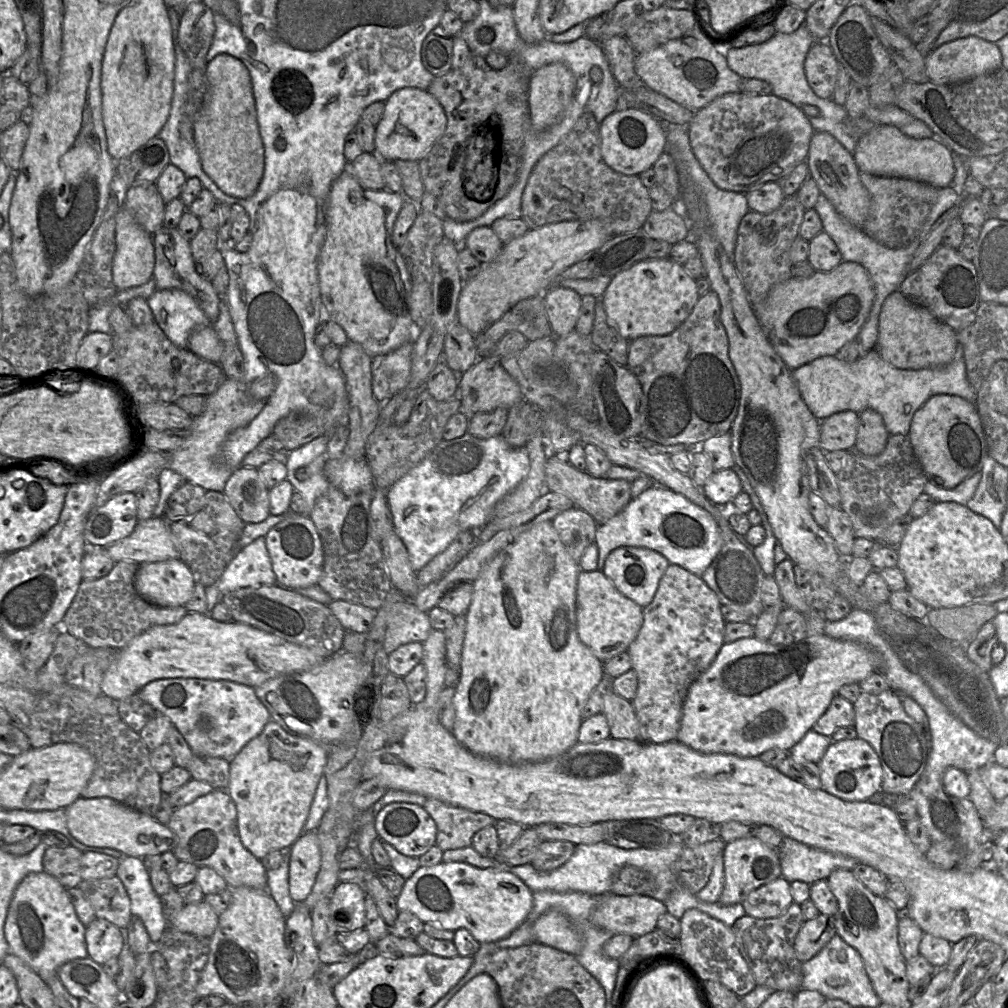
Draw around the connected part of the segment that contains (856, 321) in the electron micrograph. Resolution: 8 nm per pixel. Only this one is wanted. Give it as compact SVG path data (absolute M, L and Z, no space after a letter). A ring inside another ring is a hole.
M843 260L833 270L829 272L815 271L814 274L809 278L791 277L785 281L777 283L770 289L765 298L761 302L752 305L752 308L756 318L764 329L775 351L782 358L786 366L793 371L800 366L809 363L817 358L823 356L836 356L845 344L855 338L858 338L859 332L869 316L874 298L875 290L867 270L857 262Z

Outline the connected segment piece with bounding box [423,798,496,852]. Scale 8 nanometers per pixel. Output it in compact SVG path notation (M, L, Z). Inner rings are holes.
M427 798L423 807L436 823L436 846L443 852L471 846L476 832L496 823L496 819L485 813L432 798Z

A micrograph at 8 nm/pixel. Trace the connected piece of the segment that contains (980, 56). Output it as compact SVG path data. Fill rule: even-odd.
M968 36L939 46L925 57L929 79L936 84L955 84L1002 67L1002 54L996 43Z

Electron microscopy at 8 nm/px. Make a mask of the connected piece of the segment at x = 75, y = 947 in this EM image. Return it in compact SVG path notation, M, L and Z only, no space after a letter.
M46 871L30 873L18 884L8 908L4 933L10 952L26 962L45 983L63 964L88 957L86 926L79 920L67 888Z

